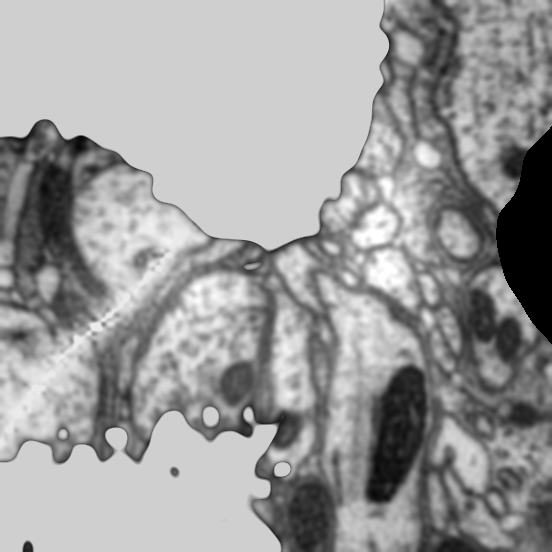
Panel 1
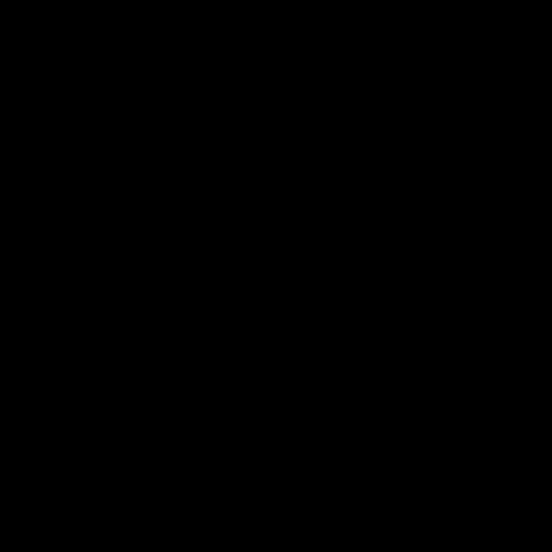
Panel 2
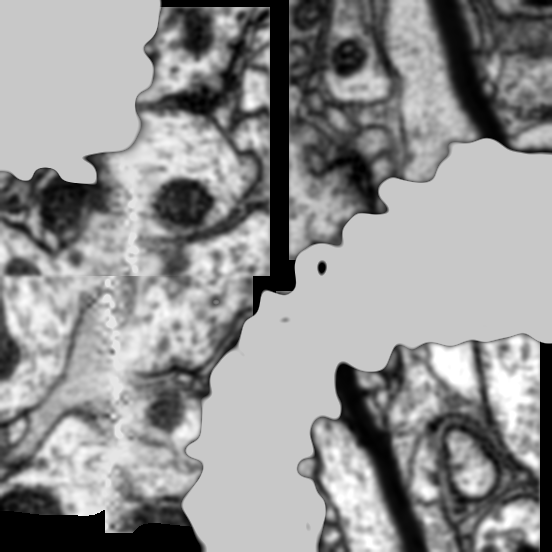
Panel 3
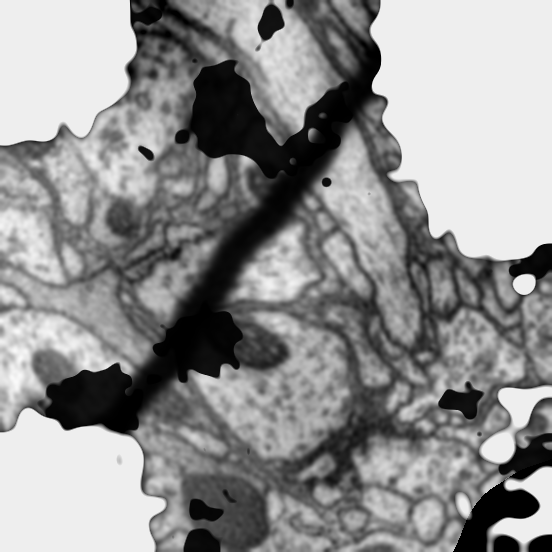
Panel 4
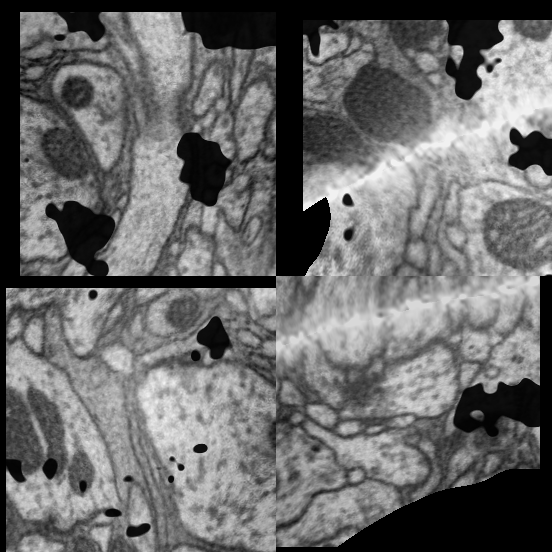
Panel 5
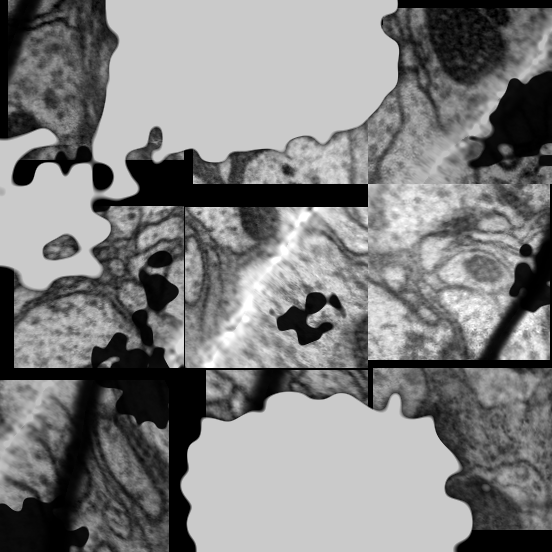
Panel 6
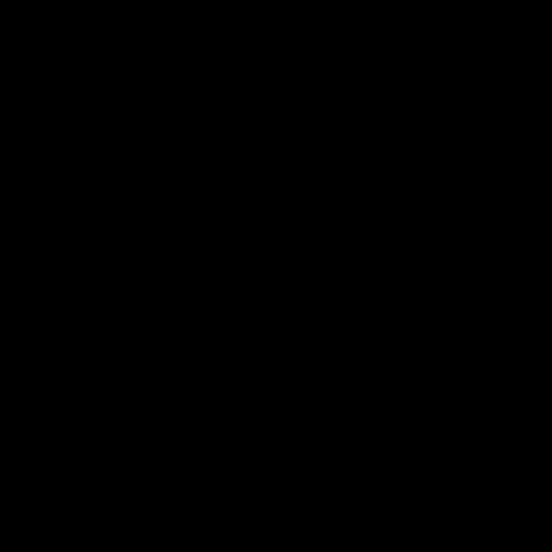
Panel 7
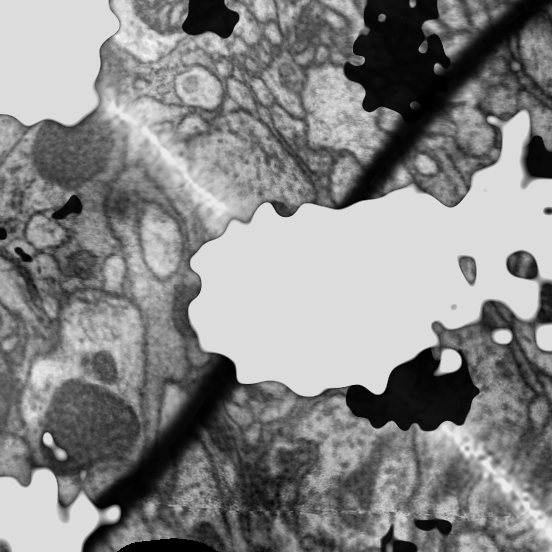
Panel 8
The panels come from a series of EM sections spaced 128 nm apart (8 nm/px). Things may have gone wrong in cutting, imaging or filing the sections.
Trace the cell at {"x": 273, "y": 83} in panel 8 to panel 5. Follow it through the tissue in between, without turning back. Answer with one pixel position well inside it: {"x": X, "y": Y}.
{"x": 328, "y": 382}

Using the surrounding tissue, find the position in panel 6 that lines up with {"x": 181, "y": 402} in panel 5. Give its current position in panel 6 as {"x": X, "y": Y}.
{"x": 447, "y": 195}

